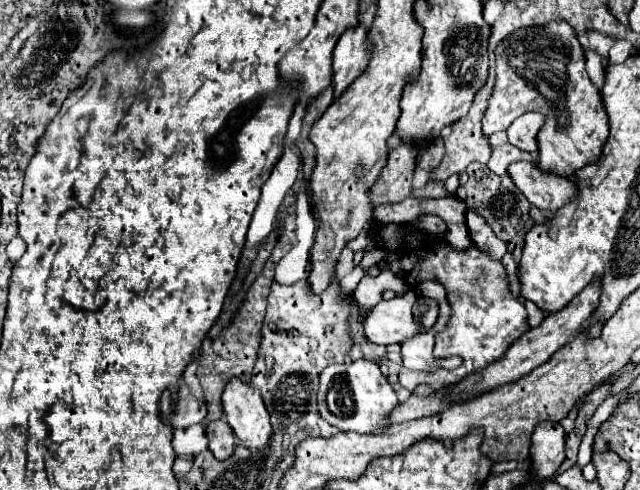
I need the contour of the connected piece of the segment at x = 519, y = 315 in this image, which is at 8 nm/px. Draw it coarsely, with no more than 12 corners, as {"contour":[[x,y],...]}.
{"contour":[[422,239],[406,283],[446,287],[452,319],[434,357],[456,369],[410,371],[400,383],[446,389],[498,361],[530,331],[500,261]]}

